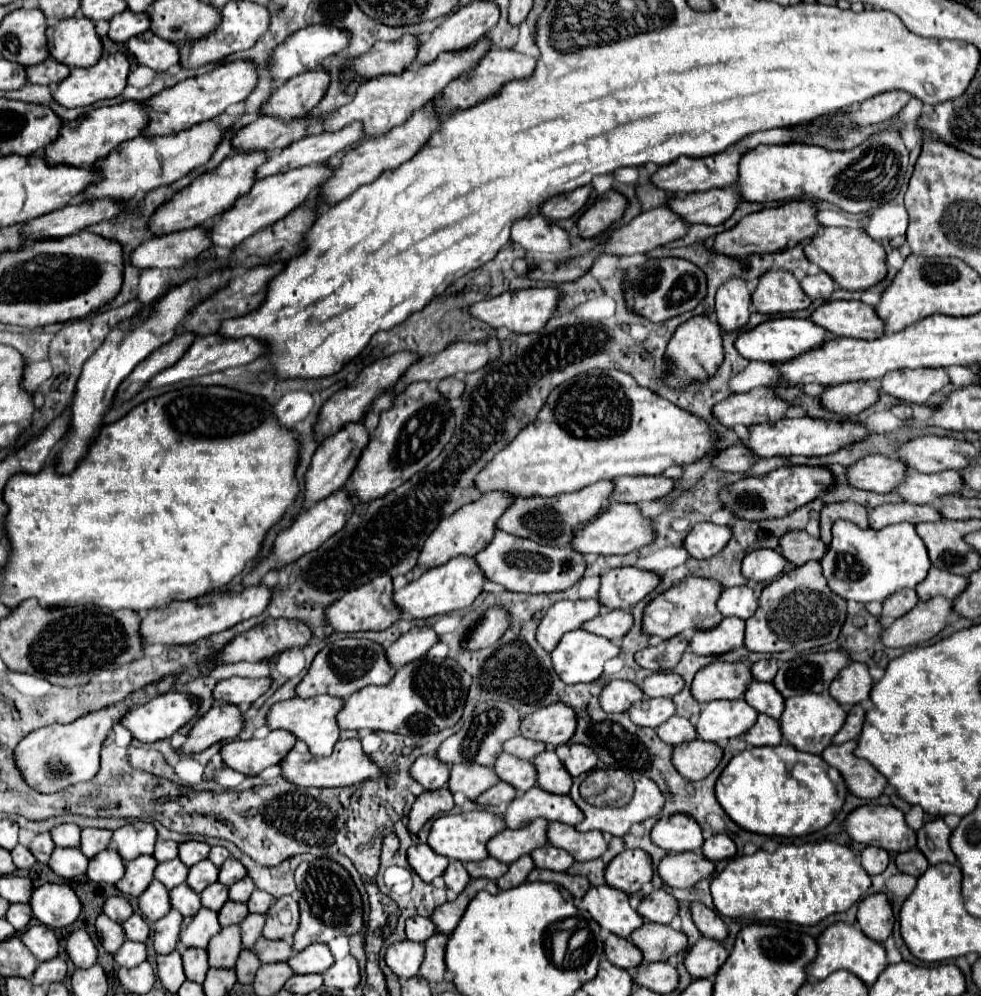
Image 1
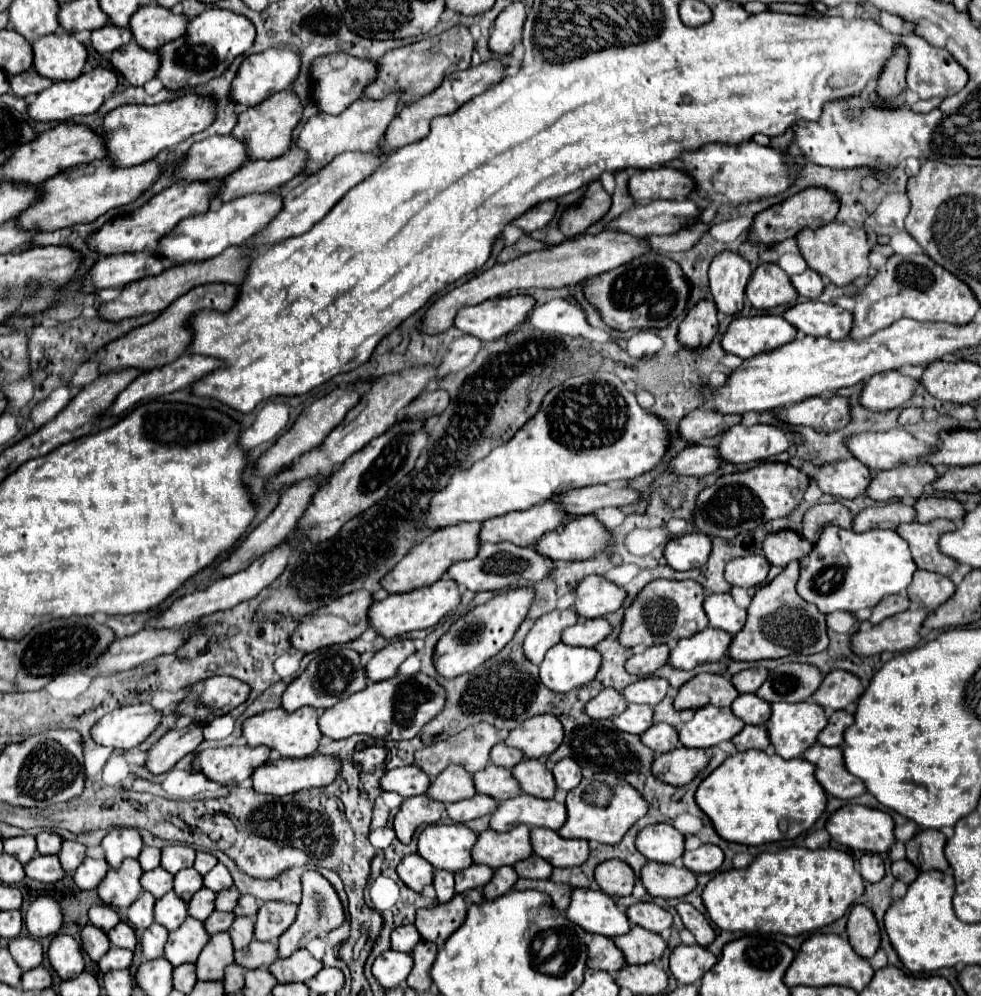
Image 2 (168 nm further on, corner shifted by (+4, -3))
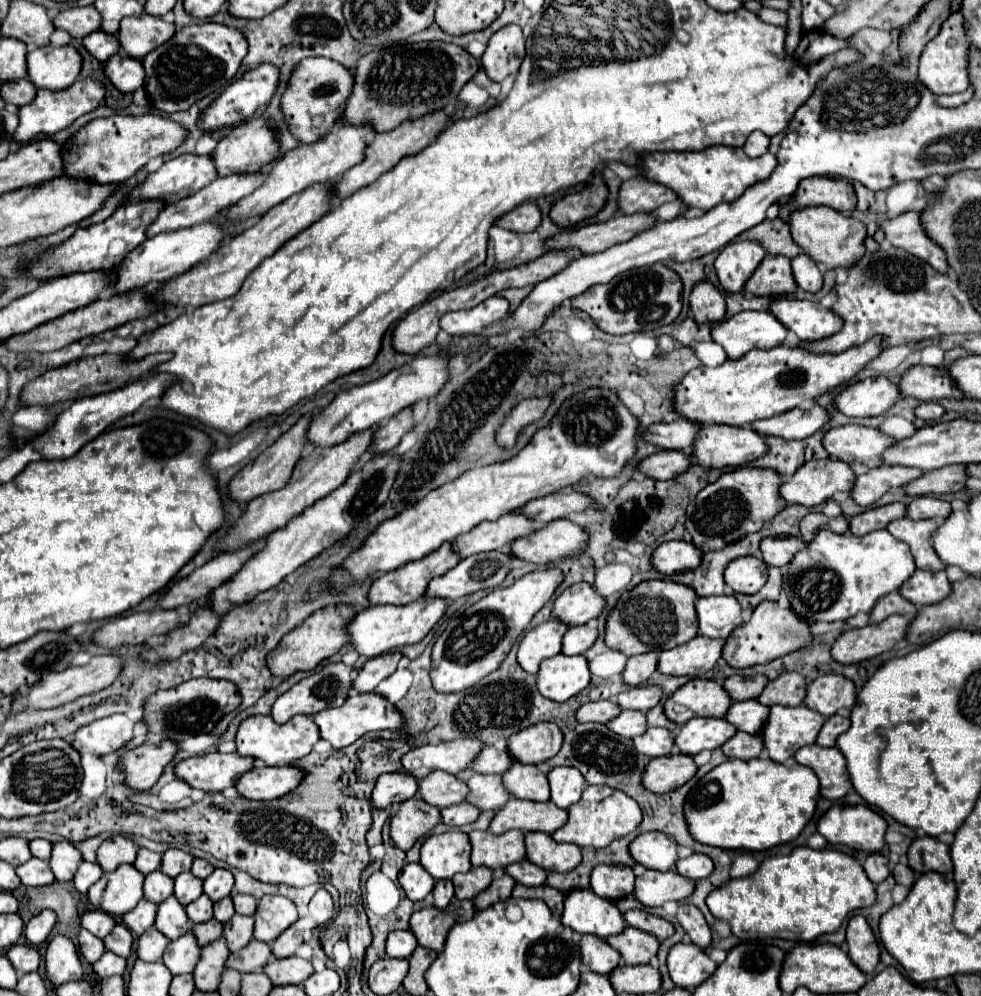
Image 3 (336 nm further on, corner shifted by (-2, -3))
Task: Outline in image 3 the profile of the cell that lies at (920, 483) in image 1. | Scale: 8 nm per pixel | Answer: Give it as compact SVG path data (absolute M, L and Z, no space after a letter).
M879 466L869 470L867 474L857 476L857 482L851 490L851 498L861 506L871 506L891 488L901 488L923 476L919 468L903 468L903 466Z

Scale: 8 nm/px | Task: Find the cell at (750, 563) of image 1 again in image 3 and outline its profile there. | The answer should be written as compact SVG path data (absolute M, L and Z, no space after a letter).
M747 556L747 558L735 558L727 566L725 582L741 594L755 594L763 588L767 582L767 564L761 558Z

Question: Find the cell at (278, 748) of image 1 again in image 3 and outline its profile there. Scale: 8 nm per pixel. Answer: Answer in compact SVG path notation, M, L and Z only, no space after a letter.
M237 752L233 754L203 754L181 760L175 766L175 774L191 784L193 788L205 792L221 792L235 786L235 782L253 768L255 758L243 758Z

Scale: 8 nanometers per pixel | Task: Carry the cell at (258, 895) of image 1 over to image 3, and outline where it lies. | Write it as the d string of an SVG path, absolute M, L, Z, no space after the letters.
M235 894L233 896L233 904L237 914L245 914L245 916L253 916L257 910L257 900L247 896L247 894Z

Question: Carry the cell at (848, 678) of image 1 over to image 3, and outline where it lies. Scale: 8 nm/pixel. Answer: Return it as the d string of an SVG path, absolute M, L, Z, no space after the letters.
M825 674L807 686L805 704L823 716L833 716L841 708L853 708L857 698L855 684L839 674Z

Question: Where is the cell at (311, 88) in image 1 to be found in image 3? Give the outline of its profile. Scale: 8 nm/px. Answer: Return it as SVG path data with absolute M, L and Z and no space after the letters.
M253 114L251 118L247 118L247 122L235 126L227 138L219 140L217 148L213 150L213 160L221 176L257 172L259 168L269 166L279 158L279 148L281 148L281 140L279 140L279 132L273 128L273 120L263 118L261 114Z

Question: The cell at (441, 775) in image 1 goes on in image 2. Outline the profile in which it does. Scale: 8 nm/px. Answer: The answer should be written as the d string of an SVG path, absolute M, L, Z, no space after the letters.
M405 766L405 768L395 768L389 770L383 778L381 778L381 788L385 792L397 792L403 798L409 796L419 796L425 794L427 786L429 786L429 776L423 770L417 770L417 766Z

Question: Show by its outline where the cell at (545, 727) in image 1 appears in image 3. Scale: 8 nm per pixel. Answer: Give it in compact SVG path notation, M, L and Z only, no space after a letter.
M537 722L509 738L509 754L523 764L541 764L561 750L563 734L553 722Z

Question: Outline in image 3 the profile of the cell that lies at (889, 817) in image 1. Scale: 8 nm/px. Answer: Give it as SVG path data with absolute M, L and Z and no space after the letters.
M835 804L817 822L817 832L831 844L845 844L865 852L881 852L885 846L887 822L869 806Z

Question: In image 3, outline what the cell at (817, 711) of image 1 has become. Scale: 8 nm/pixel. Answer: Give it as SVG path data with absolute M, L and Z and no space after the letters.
M771 706L769 720L763 726L765 750L771 760L785 762L793 754L807 746L815 744L817 734L825 722L825 716L803 706Z

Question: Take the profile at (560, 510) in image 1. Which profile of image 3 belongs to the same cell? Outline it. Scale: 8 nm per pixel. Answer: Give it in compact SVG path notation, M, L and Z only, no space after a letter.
M513 512L513 514L505 514L495 522L481 522L479 526L475 526L475 530L461 534L453 542L453 548L459 552L461 558L485 550L505 550L511 542L515 542L515 538L523 538L527 534L533 534L535 530L537 528L535 522L531 522L531 518Z

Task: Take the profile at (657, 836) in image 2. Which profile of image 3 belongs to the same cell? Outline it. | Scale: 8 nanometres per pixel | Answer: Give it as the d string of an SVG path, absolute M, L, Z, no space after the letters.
M663 832L639 834L629 844L631 856L639 864L643 864L645 868L653 868L653 870L671 870L671 868L675 868L675 864L679 860L677 848L679 848L679 844Z

